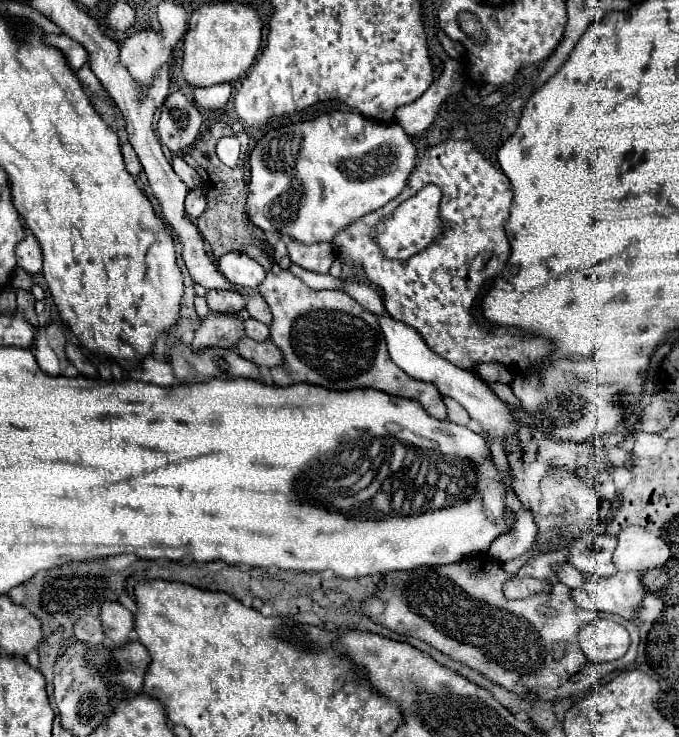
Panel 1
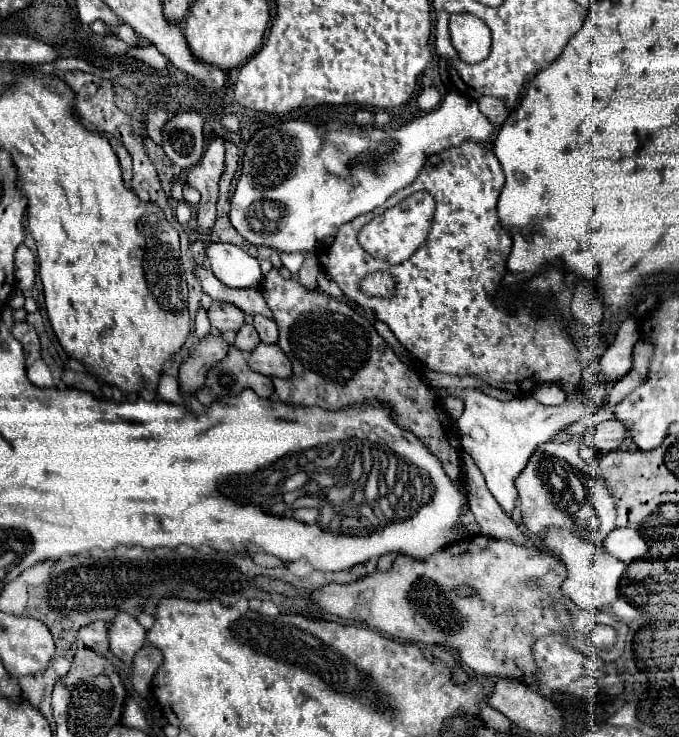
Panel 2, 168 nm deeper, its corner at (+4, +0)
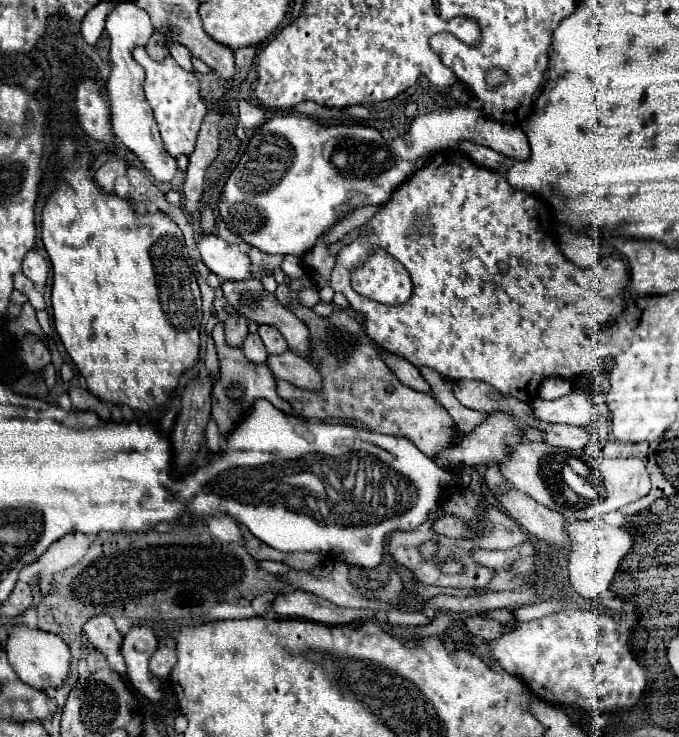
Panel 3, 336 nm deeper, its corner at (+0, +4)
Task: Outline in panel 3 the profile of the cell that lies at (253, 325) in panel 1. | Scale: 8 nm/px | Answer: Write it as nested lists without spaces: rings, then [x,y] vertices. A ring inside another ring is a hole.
[[[249,333],[245,337],[245,343],[241,349],[243,349],[245,357],[253,363],[265,363],[265,359],[267,359],[267,349],[265,349],[265,345],[257,333],[253,333],[253,335]]]

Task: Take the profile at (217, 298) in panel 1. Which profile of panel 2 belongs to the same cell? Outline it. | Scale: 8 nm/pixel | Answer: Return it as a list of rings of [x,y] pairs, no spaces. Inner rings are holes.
[[[213,303],[207,315],[213,329],[219,333],[237,333],[245,319],[245,313],[229,303]]]

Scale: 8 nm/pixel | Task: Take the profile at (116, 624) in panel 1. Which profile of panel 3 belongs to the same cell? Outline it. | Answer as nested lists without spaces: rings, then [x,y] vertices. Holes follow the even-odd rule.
[[[133,625],[123,637],[121,653],[127,663],[127,675],[135,689],[149,701],[161,699],[161,689],[151,681],[151,671],[147,667],[149,657],[157,649],[157,637],[147,625]]]

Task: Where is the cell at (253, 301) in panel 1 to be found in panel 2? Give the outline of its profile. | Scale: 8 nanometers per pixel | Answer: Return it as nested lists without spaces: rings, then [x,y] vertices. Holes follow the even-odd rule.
[[[255,315],[253,317],[253,327],[257,329],[257,333],[259,333],[259,337],[261,337],[263,343],[269,343],[269,345],[271,343],[277,343],[279,333],[277,333],[275,321],[271,321],[271,319],[263,317],[263,315]]]

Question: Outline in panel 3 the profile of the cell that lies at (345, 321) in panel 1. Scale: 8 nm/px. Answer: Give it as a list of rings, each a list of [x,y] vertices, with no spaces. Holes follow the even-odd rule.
[[[279,285],[275,297],[307,325],[311,343],[311,353],[307,359],[323,375],[323,385],[317,391],[305,391],[287,381],[277,381],[277,393],[293,407],[299,417],[307,421],[355,419],[367,425],[371,431],[409,437],[417,449],[431,459],[439,457],[443,449],[453,447],[453,435],[457,433],[457,427],[453,427],[455,423],[447,409],[429,393],[419,393],[395,377],[383,359],[387,351],[365,333],[365,325],[357,315],[335,307],[329,317],[321,317],[305,307],[299,301],[297,291],[291,291],[287,285]]]

